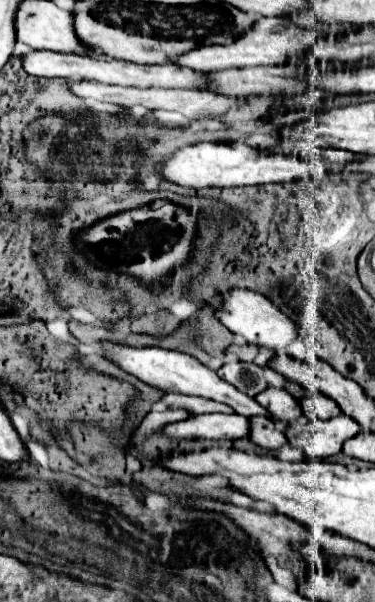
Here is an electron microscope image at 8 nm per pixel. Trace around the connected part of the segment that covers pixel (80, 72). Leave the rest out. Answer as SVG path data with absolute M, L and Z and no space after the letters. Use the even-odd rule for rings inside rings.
M32 51L24 55L24 69L36 77L64 77L64 79L86 79L86 81L100 81L110 85L122 87L138 87L138 89L196 89L196 91L212 91L212 81L208 73L186 69L174 63L166 65L140 65L124 59L110 59L110 57L82 57L72 53L54 53L54 51Z

